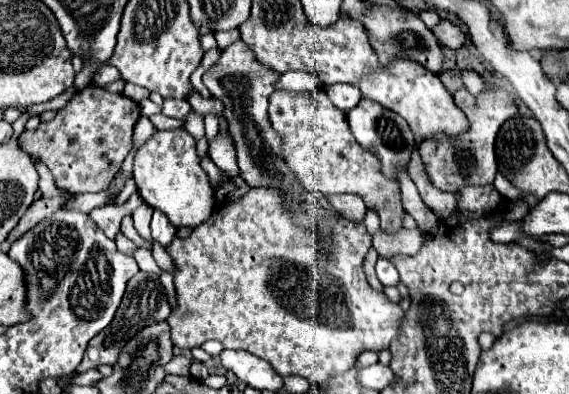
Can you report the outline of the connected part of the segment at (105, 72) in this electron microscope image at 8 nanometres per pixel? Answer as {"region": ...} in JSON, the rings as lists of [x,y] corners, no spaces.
{"region":[[[108,63],[108,65],[104,65],[104,69],[98,71],[98,75],[94,77],[94,83],[100,85],[100,87],[104,87],[104,85],[108,85],[108,83],[112,83],[112,81],[118,81],[118,79],[120,79],[118,69]]]}

